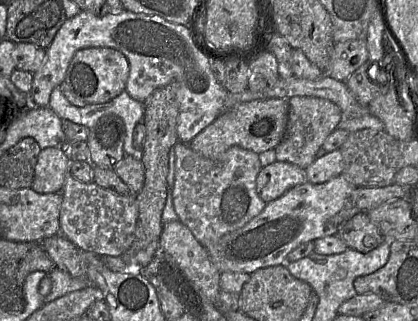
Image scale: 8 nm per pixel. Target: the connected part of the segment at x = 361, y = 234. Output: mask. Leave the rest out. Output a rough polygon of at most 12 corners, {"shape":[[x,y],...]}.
{"shape":[[360,211],[336,234],[350,249],[368,253],[385,237]]}

